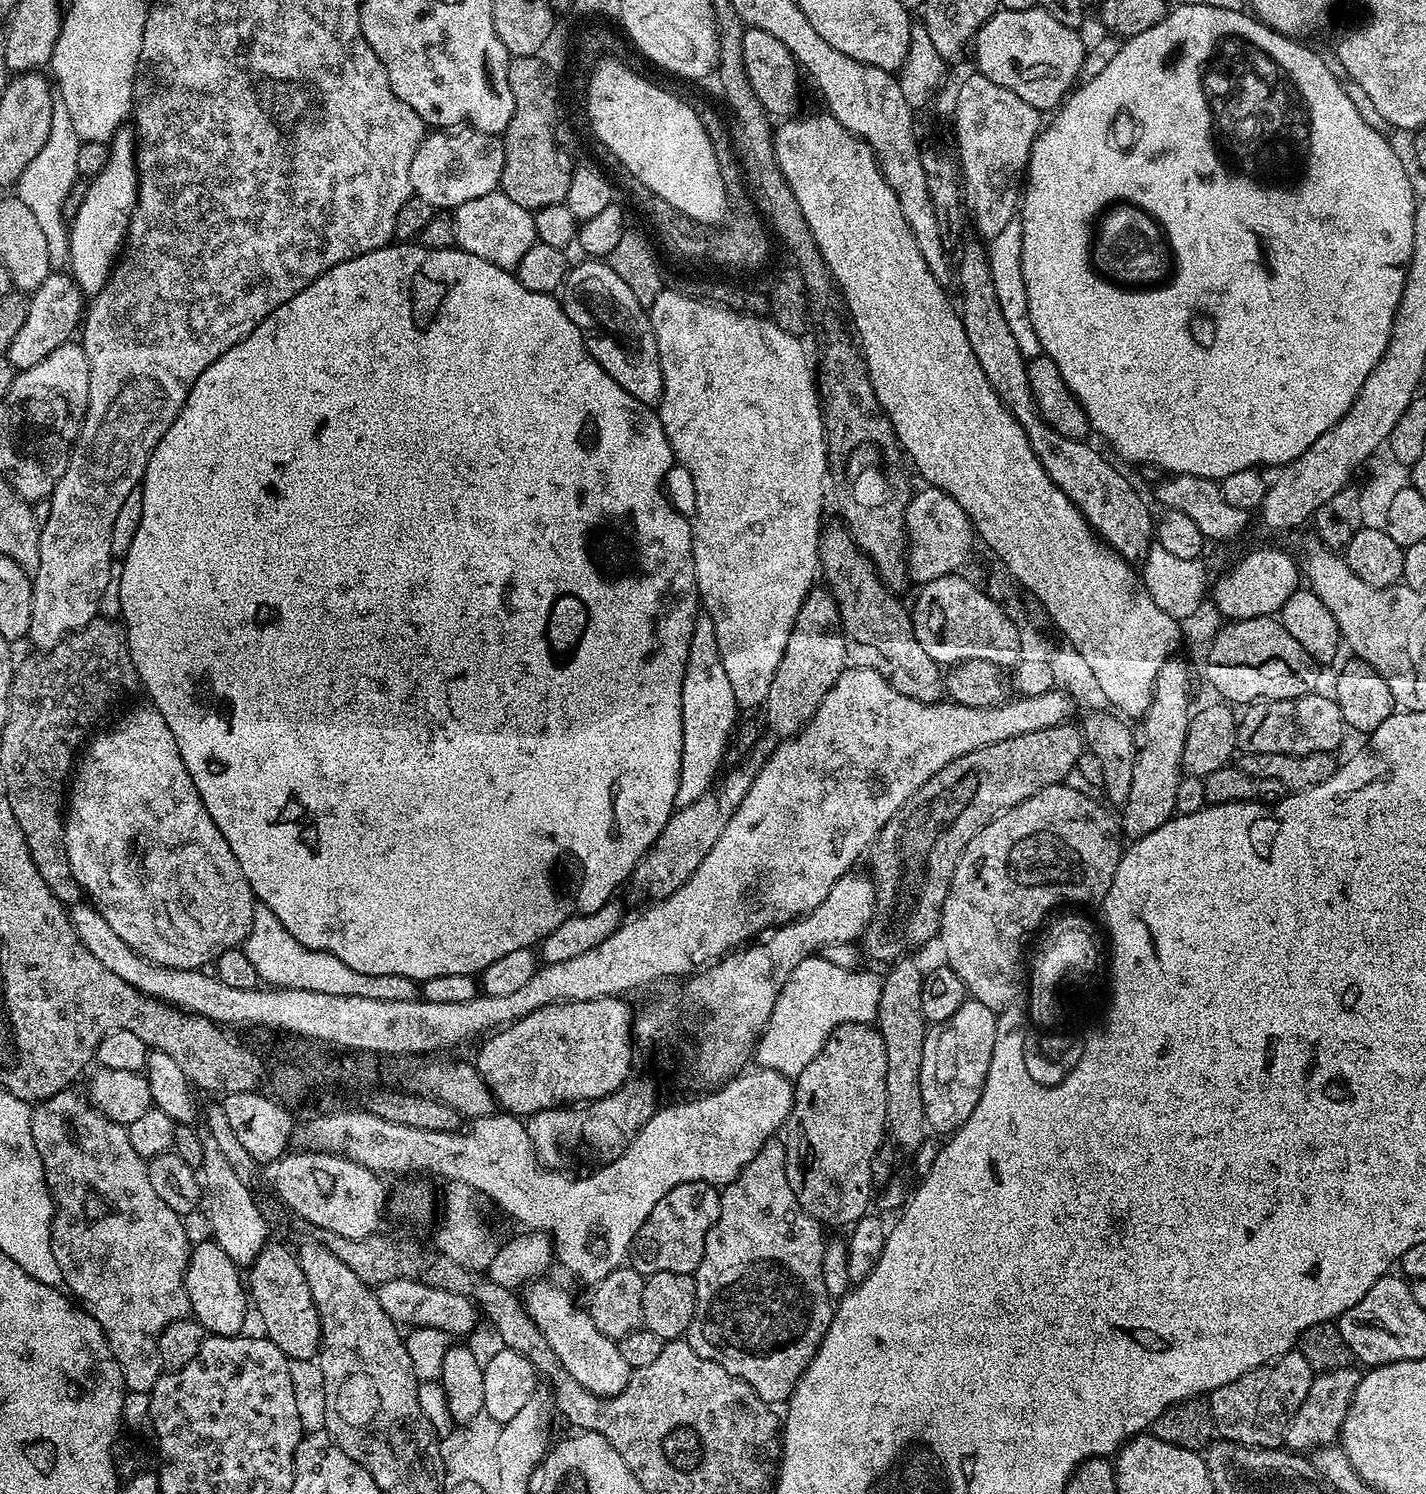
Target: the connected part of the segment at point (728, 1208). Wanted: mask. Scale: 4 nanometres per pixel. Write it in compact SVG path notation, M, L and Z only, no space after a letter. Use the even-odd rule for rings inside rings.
M766 1141L738 1178L723 1185L718 1222L706 1234L702 1262L694 1273L696 1309L686 1333L694 1354L718 1362L722 1370L742 1378L758 1398L773 1406L783 1405L791 1396L798 1378L810 1366L834 1311L834 1300L828 1297L824 1281L825 1229L794 1198L786 1174L788 1153L778 1141Z

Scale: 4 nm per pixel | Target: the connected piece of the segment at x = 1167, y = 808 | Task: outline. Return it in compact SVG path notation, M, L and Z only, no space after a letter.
M1180 658L1167 660L1162 670L1158 670L1152 701L1139 721L1140 729L1137 727L1134 732L1136 753L1130 762L1132 781L1126 789L1128 801L1124 804L1124 817L1121 815L1118 820L1129 841L1141 840L1177 815L1174 796L1182 777L1188 721L1193 711L1192 700L1188 697L1191 692L1192 676L1187 666Z

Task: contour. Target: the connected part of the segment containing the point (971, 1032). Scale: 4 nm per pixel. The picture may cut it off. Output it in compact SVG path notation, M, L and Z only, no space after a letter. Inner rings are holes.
M968 998L950 1018L933 1024L925 1034L922 1046L921 1092L922 1106L929 1129L943 1134L958 1131L974 1114L982 1086L986 1086L986 1070L992 1065L994 1030L997 1013L982 1002Z

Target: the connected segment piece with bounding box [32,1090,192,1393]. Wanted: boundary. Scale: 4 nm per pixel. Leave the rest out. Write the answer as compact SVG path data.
M65 1090L39 1101L32 1108L32 1133L52 1195L52 1245L58 1270L62 1270L64 1288L102 1326L106 1342L122 1370L125 1389L136 1392L140 1380L151 1381L161 1375L158 1338L162 1330L170 1322L189 1319L192 1311L184 1285L190 1243L180 1221L181 1213L170 1210L150 1187L148 1161L130 1146L127 1127L91 1107L87 1095Z

